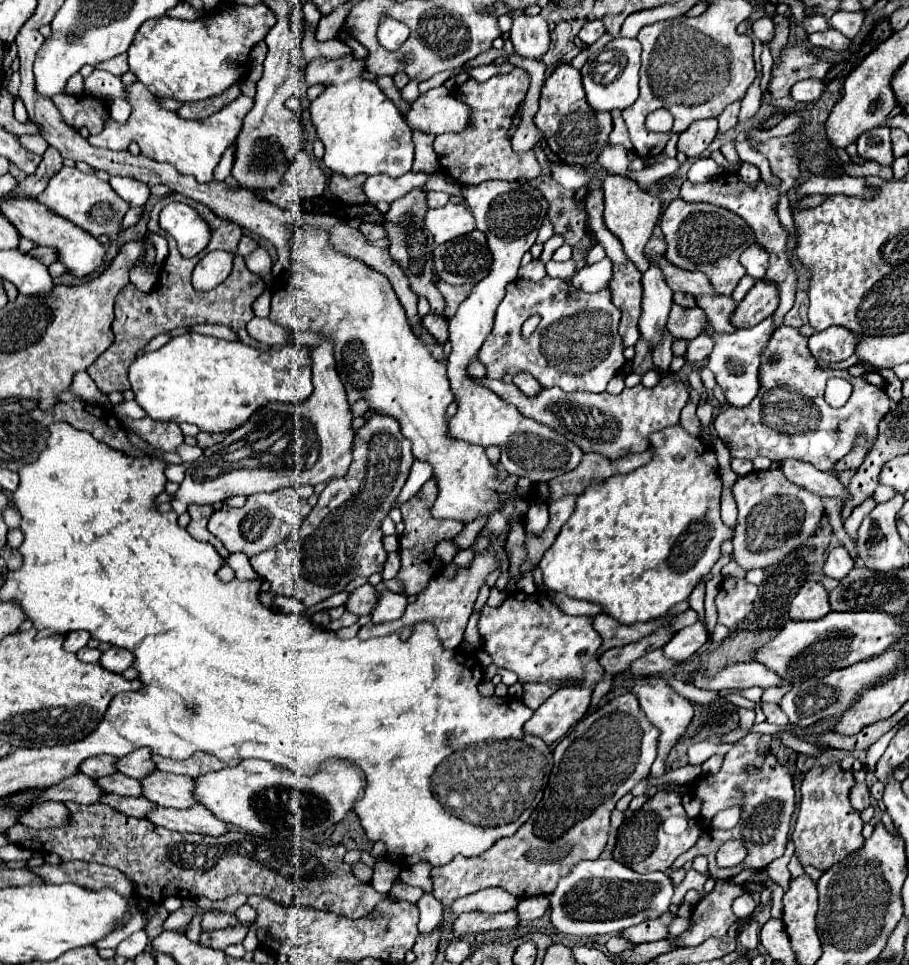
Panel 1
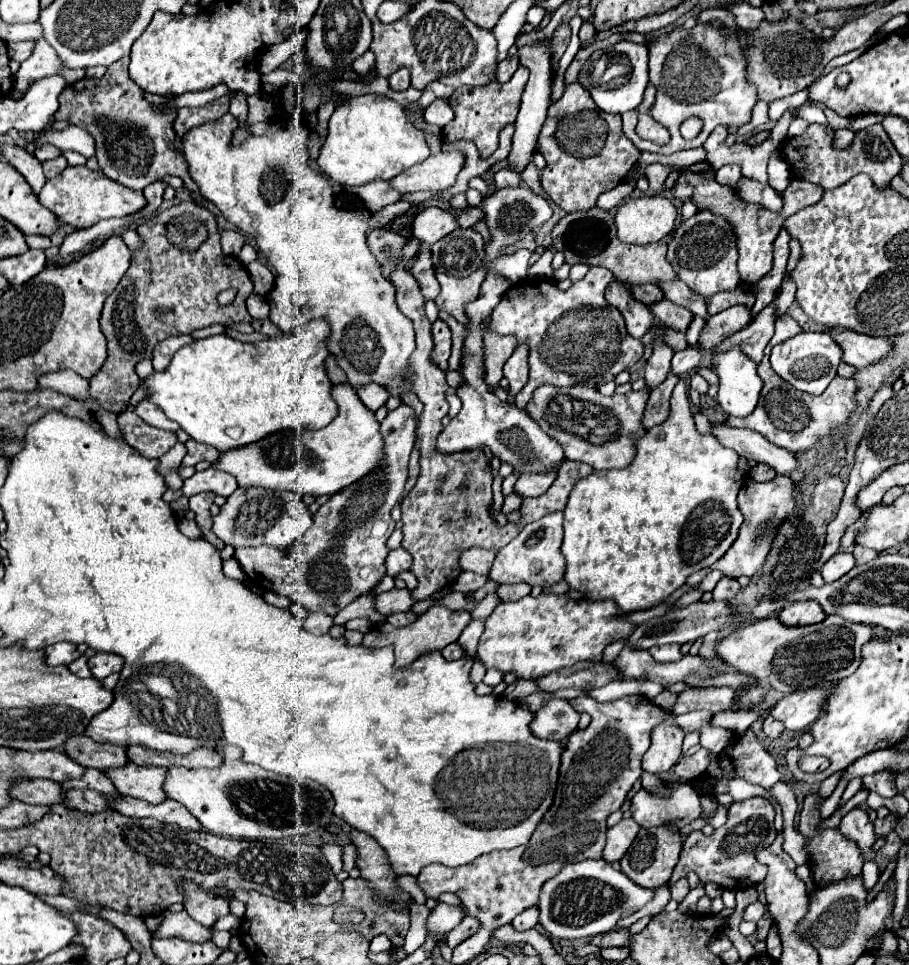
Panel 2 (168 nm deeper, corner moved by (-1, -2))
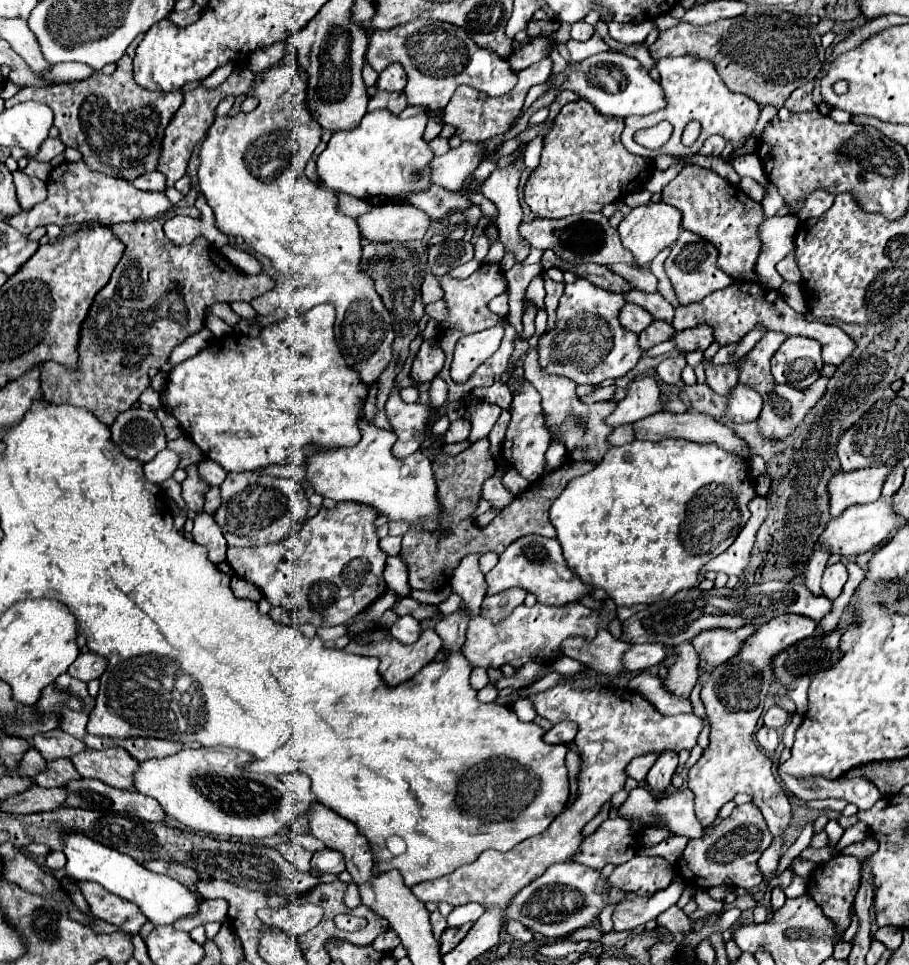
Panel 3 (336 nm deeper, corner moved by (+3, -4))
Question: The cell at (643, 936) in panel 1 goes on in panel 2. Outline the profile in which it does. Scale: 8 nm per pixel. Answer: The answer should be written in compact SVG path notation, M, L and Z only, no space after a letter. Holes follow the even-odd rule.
M612 930L600 936L594 936L588 940L588 944L606 948L606 946L626 946L630 942L630 932L628 930Z

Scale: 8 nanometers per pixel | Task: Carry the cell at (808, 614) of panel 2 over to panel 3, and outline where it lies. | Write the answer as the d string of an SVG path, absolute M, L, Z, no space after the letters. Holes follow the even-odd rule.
M782 614L762 624L754 636L750 636L738 656L728 660L726 664L712 670L712 674L702 676L702 692L700 700L706 708L710 720L710 746L704 750L702 758L688 770L688 788L696 796L696 818L706 828L716 820L718 810L730 802L738 792L750 794L754 804L762 810L768 830L772 834L772 844L760 858L758 866L764 876L764 884L776 876L780 862L780 848L784 840L784 830L792 818L792 806L784 792L784 788L776 782L772 774L772 760L760 752L754 742L754 730L758 718L764 710L766 692L770 686L770 658L780 650L792 646L794 642L810 636L816 630L816 622L812 618L804 618L800 614Z

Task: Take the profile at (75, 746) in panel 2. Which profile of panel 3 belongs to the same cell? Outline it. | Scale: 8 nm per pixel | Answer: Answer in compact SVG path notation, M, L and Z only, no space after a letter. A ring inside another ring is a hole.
M52 730L46 734L36 734L34 746L36 746L36 750L42 752L42 756L46 760L72 758L72 754L80 754L80 750L88 748L84 742L66 734L64 730Z

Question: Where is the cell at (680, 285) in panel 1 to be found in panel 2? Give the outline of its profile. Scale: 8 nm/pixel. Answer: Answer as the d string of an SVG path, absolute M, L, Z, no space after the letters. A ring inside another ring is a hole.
M598 206L586 210L586 212L572 212L566 214L554 228L552 228L552 244L558 252L566 256L566 264L588 264L588 266L602 266L614 274L618 282L632 282L632 284L658 284L658 282L668 282L676 280L676 272L664 258L666 244L650 244L648 248L644 246L634 246L620 242L616 236L616 224L612 212L606 212Z

